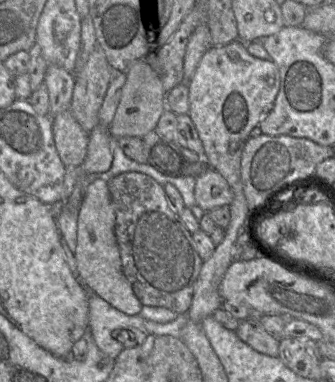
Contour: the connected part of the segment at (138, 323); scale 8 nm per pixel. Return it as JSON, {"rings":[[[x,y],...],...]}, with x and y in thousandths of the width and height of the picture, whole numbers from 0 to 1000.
{"rings":[[[281,767],[263,775],[263,806],[275,880],[293,911],[334,942],[346,942],[370,914],[355,895],[358,864],[406,859],[466,882],[504,877],[537,885],[540,866],[561,840],[558,822],[531,825],[501,846],[460,843],[418,825],[376,825]]]}

